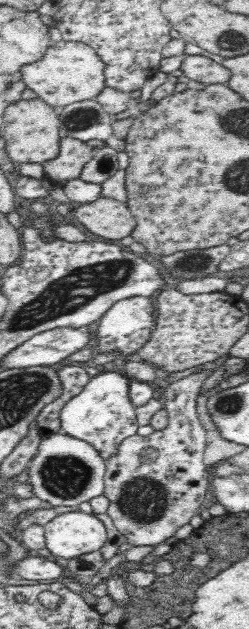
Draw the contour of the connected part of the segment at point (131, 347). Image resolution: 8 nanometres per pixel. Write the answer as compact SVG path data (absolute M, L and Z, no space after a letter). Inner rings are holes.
M135 295L114 303L113 307L102 315L95 333L99 353L111 353L111 351L118 351L118 355L137 353L150 340L153 321L156 319L153 319L153 303L149 297Z

